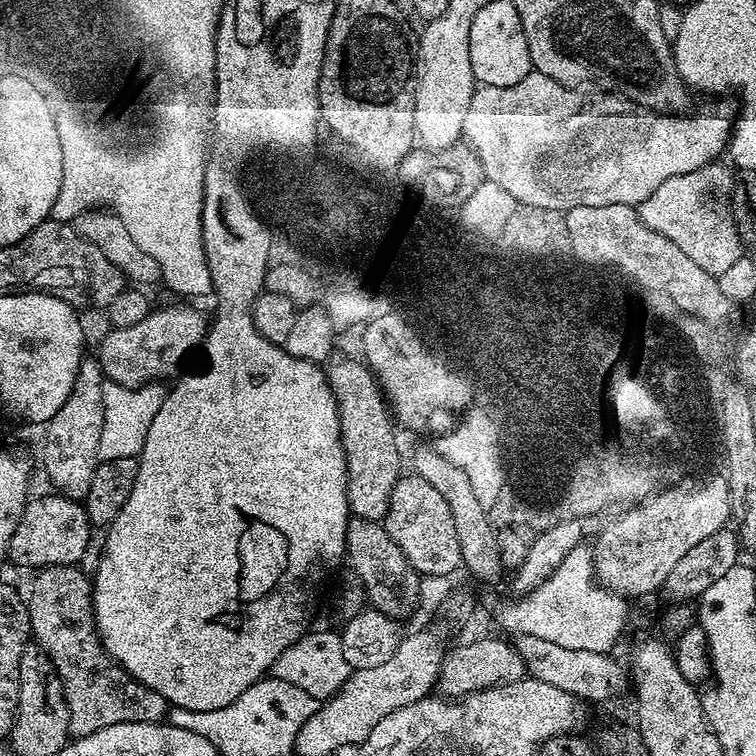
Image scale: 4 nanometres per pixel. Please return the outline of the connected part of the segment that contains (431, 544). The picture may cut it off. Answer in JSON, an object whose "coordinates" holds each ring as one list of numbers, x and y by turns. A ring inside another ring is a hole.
{"coordinates":[[415,474,401,475,389,498,388,515,382,521,390,538,406,554,410,566,423,576,446,575,461,567,458,530,454,528,454,514,446,506,446,498,426,482,426,478]]}

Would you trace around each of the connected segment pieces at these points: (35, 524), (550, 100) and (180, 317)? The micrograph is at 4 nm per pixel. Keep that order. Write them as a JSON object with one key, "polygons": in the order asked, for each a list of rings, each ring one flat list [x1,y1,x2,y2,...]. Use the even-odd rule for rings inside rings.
{"polygons":[[[51,495,29,499,24,505,24,512,8,546,8,560,11,563,39,570,50,566,79,565,80,559,87,554,94,526,84,513,83,503,70,500,67,496]],[[533,70,526,78,522,78,522,82,518,82,514,86,506,86,505,88,477,87,472,94,470,110,466,110,463,139,468,140,467,147,480,160,485,177,490,182,498,183,502,189,512,194,520,203,562,212,567,212,568,209,578,206,622,206,623,204,639,206,643,200,650,198,650,194,654,194,654,190,658,190,658,186,662,186,662,182,666,182,666,178,674,178,678,174,690,174,702,166,713,163,719,157,716,155,727,149,734,127,733,117,723,116,720,112,696,112,693,116,688,115,665,114,651,108,643,108,641,104,633,104,631,100,626,100,624,97,607,90,568,88,564,84,554,82,554,78,546,78,542,73]],[[186,306,153,309,135,326,109,329,96,360,109,383,138,388,160,382,172,375,182,360,204,342,209,327,207,315]]]}

